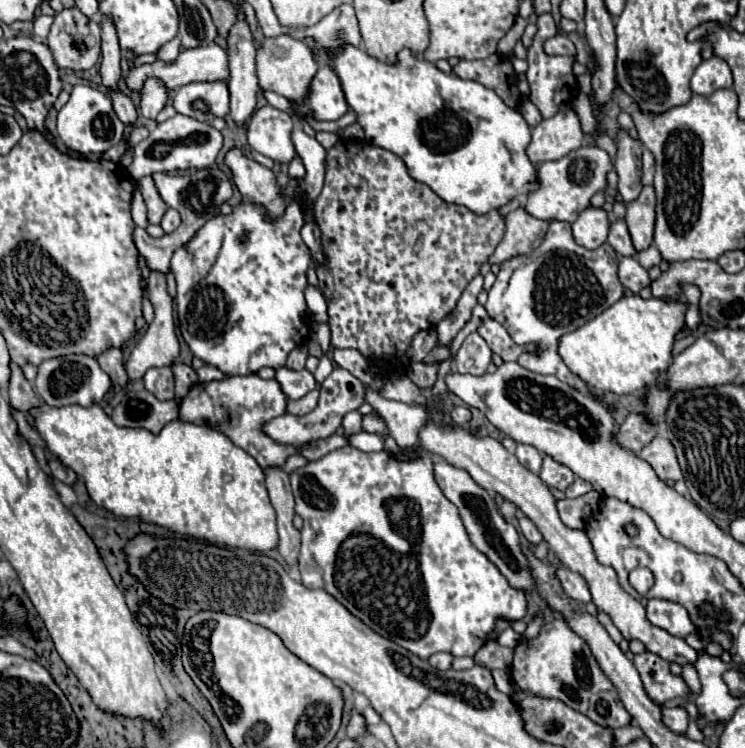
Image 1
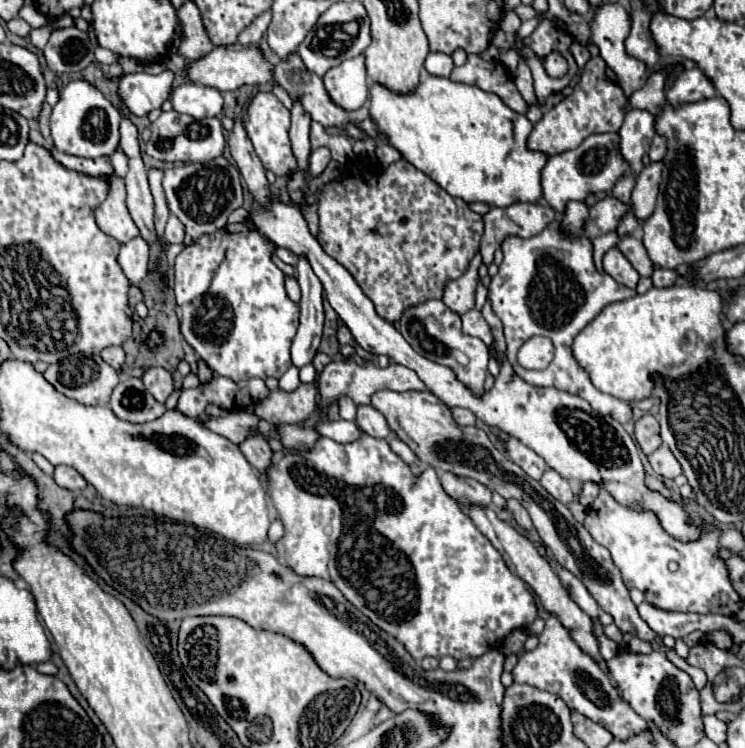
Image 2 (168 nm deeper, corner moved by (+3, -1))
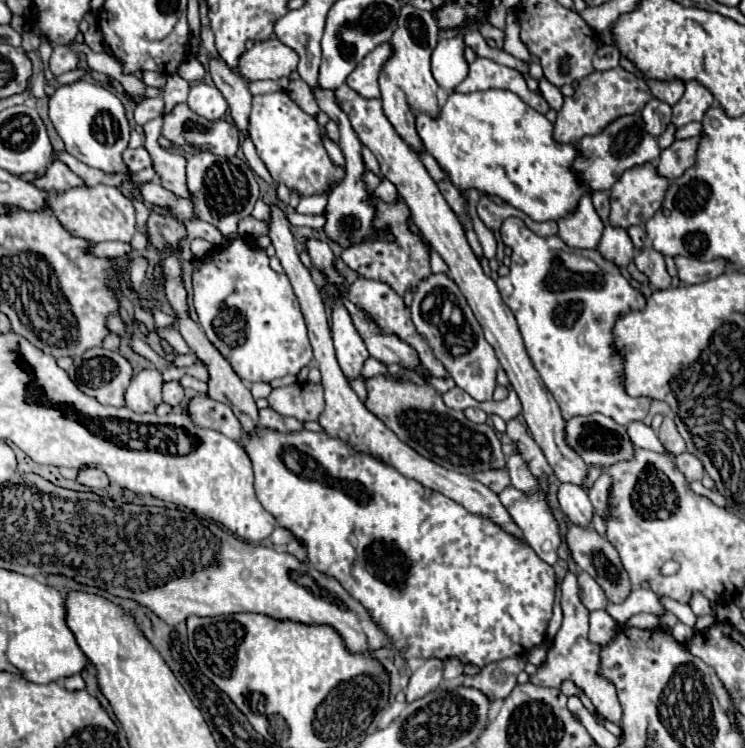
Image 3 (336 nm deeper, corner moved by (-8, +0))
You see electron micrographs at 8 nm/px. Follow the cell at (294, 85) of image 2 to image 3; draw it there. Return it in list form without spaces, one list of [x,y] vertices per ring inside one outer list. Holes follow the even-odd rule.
[[[342,84],[336,90],[336,98],[338,98],[340,108],[348,114],[348,118],[352,122],[352,128],[358,132],[360,142],[374,152],[374,156],[380,164],[380,172],[398,188],[400,198],[410,208],[414,224],[422,230],[422,234],[426,236],[430,246],[442,256],[442,260],[448,266],[450,278],[458,284],[460,292],[468,300],[476,320],[480,322],[480,326],[484,330],[486,340],[494,348],[502,368],[506,370],[506,374],[510,378],[510,384],[514,386],[518,398],[522,400],[522,414],[524,414],[526,426],[528,426],[532,438],[536,440],[536,444],[542,448],[542,452],[546,456],[546,462],[552,466],[554,476],[562,484],[582,486],[584,480],[586,480],[586,474],[588,474],[588,464],[576,454],[576,450],[572,450],[572,446],[568,446],[566,434],[564,434],[566,422],[560,414],[560,408],[558,408],[556,400],[552,398],[550,390],[544,386],[542,378],[536,374],[536,368],[532,366],[532,362],[526,354],[526,348],[524,348],[516,318],[508,310],[508,306],[502,302],[494,280],[482,272],[482,268],[478,264],[478,258],[472,252],[472,248],[466,240],[464,228],[462,228],[460,220],[456,218],[454,210],[450,208],[450,204],[440,194],[436,182],[430,178],[430,174],[424,168],[424,164],[420,162],[418,154],[396,134],[396,130],[392,128],[392,124],[384,116],[380,98],[364,98],[364,96],[356,94],[356,90],[352,90],[348,84]]]

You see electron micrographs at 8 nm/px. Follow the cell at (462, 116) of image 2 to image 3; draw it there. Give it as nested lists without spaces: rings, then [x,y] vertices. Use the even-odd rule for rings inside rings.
[[[484,90],[470,94],[452,92],[438,118],[432,118],[428,114],[416,116],[416,130],[426,150],[446,170],[456,188],[476,188],[482,194],[498,196],[514,208],[526,212],[536,222],[566,218],[574,214],[582,196],[592,194],[592,190],[584,186],[578,180],[578,174],[572,170],[572,162],[576,160],[576,156],[580,156],[580,150],[574,144],[554,142],[552,122],[544,114],[524,104],[510,90]]]

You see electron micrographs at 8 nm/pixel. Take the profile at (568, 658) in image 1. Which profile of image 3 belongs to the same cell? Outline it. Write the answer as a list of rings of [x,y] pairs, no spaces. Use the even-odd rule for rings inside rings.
[[[566,572],[564,576],[564,582],[562,582],[562,612],[564,612],[564,620],[562,620],[562,626],[548,650],[548,656],[546,660],[542,662],[540,670],[530,676],[532,684],[538,684],[538,686],[550,686],[550,688],[560,688],[560,684],[564,680],[572,680],[578,688],[582,688],[586,692],[586,696],[592,698],[592,702],[596,704],[598,712],[612,720],[612,722],[620,722],[622,718],[622,708],[618,704],[618,696],[616,696],[616,688],[610,680],[602,678],[598,674],[598,662],[600,662],[600,646],[598,644],[592,644],[588,640],[588,616],[590,612],[586,610],[586,606],[580,602],[580,596],[578,596],[578,578],[574,572]]]

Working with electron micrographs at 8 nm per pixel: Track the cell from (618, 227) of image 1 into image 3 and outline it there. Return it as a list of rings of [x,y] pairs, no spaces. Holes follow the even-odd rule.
[[[644,248],[636,258],[634,258],[638,270],[642,274],[648,276],[650,284],[656,288],[656,290],[666,290],[670,288],[670,274],[666,272],[666,264],[664,264],[664,258],[660,252],[656,252],[654,248]]]

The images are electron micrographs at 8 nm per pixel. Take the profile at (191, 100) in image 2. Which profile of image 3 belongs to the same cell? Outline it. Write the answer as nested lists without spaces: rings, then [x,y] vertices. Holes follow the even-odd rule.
[[[198,82],[190,88],[186,104],[192,112],[196,112],[198,116],[208,118],[208,120],[220,120],[228,110],[228,102],[220,94],[220,90],[216,86],[208,86],[204,82]]]

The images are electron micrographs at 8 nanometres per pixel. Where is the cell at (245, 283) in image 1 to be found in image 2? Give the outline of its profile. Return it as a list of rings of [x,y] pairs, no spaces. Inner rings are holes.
[[[233,223],[233,229],[227,227],[218,231],[223,235],[223,246],[227,246],[225,259],[221,267],[217,267],[209,291],[191,301],[193,307],[189,307],[189,313],[183,315],[185,319],[181,323],[181,335],[195,349],[195,353],[209,365],[209,369],[223,377],[229,377],[233,381],[243,381],[251,377],[279,379],[291,367],[289,347],[299,327],[299,307],[287,297],[285,273],[271,259],[277,245],[249,223]]]

